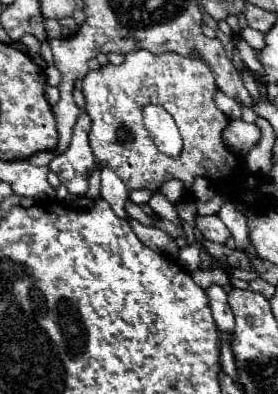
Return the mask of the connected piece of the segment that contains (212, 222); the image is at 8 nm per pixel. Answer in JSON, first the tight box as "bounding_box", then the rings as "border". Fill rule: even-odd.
{"bounding_box":[197,216,231,244],"border":[[[199,216],[197,218],[197,228],[201,230],[205,240],[225,244],[225,240],[231,236],[227,226],[221,222],[219,216]]]}

